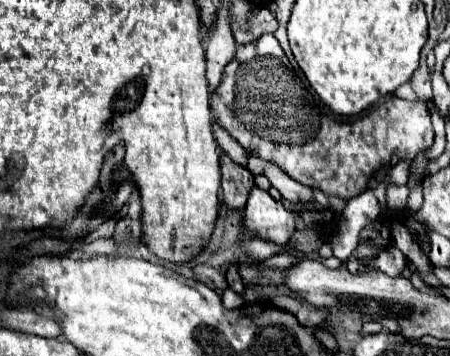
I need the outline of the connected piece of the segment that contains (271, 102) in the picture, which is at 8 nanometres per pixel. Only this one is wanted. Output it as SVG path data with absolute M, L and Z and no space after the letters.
M262 35L256 43L238 47L220 85L210 95L210 111L214 123L226 129L248 155L274 161L298 183L344 199L362 193L374 171L388 165L394 153L412 161L418 151L428 149L434 141L430 109L420 101L412 103L396 95L376 105L372 115L352 123L334 121L304 75L300 81L274 35Z

